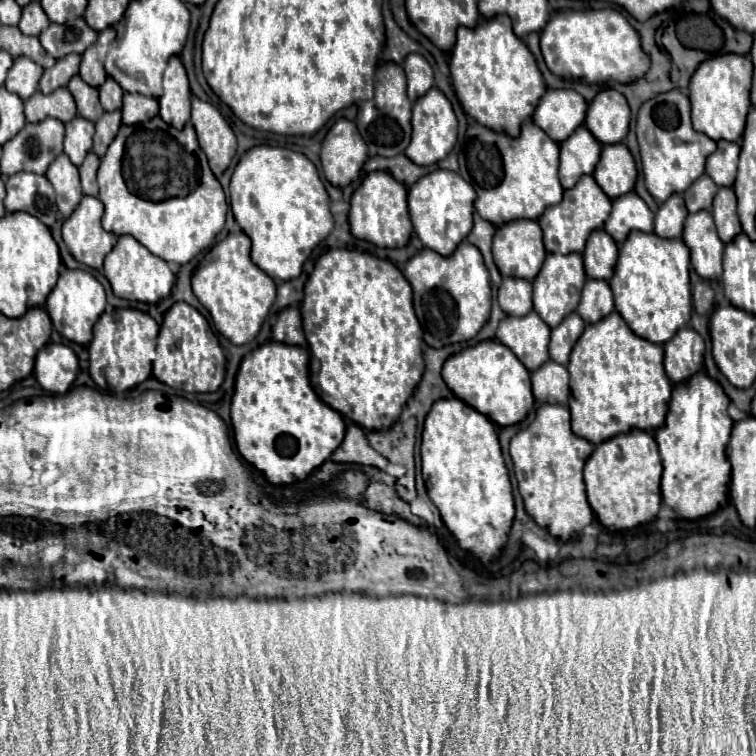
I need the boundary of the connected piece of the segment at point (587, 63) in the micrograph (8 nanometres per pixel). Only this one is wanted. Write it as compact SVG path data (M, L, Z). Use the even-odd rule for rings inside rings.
M614 9L556 11L540 35L540 47L548 69L562 79L582 83L636 83L650 69L650 57L640 45L638 33L626 17Z

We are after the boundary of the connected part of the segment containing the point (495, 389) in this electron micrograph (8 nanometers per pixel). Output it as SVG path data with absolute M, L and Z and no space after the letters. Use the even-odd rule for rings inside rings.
M494 339L482 341L448 357L442 367L442 379L458 399L500 427L520 423L534 407L528 369L506 345L500 345L500 341Z

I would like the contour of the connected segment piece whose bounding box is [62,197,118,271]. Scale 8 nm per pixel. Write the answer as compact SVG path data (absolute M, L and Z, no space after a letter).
M82 197L80 205L64 221L62 239L78 263L92 269L102 269L104 257L112 251L118 237L104 231L100 225L104 205L96 197Z

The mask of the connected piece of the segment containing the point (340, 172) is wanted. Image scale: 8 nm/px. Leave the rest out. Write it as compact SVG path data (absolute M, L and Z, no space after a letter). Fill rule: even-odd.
M338 119L322 143L322 171L334 187L350 185L368 159L368 149L354 121Z

